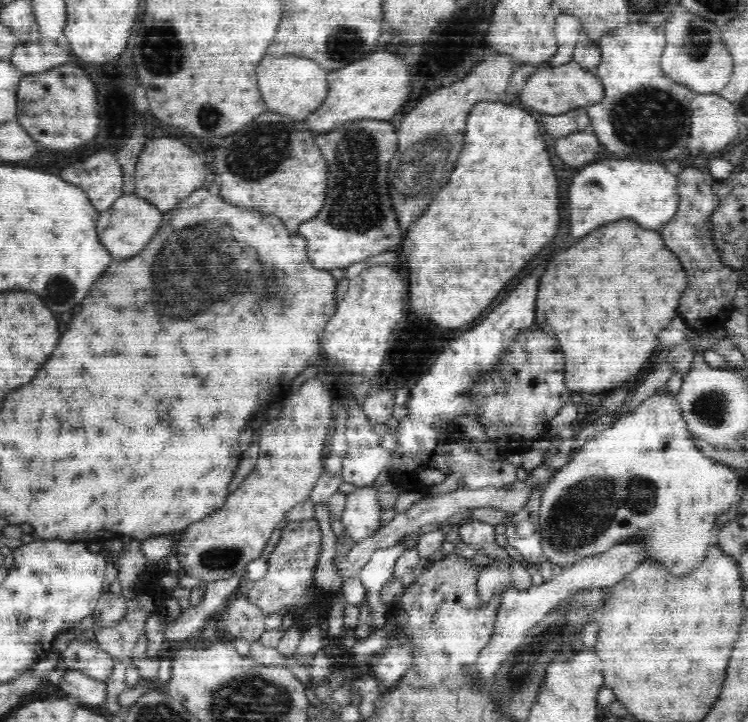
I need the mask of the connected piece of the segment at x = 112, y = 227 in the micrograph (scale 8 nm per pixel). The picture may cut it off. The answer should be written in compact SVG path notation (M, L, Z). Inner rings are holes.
M135 193L123 194L110 209L102 212L98 218L98 236L111 257L116 261L122 261L132 258L146 248L146 245L158 232L162 220L163 213L154 207L153 203L138 198Z

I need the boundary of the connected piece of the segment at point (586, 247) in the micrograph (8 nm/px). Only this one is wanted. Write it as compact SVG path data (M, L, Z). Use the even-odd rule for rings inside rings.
M618 220L584 236L576 246L556 254L558 266L546 266L538 288L536 322L542 330L558 334L565 364L565 385L572 392L600 392L615 388L638 374L658 342L658 334L676 316L680 296L687 287L686 272L678 257L666 250L661 234L640 228L634 220Z

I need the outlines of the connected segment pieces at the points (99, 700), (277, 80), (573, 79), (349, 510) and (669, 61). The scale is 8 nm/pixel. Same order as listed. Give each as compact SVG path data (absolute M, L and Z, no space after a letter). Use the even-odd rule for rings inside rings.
M67 669L59 685L68 696L76 697L82 704L105 704L106 702L106 683L91 678L85 671Z
M266 56L258 66L258 84L267 110L290 116L294 120L305 121L306 116L324 102L328 90L326 70L309 58L302 56Z
M572 61L550 68L540 66L526 79L523 89L519 92L519 98L527 109L556 116L574 108L589 107L600 102L604 96L604 89L601 79L594 72Z
M356 487L347 495L346 506L341 518L345 532L355 542L375 534L380 524L382 509L378 491L374 487Z
M682 6L674 8L664 28L666 46L661 56L664 74L697 94L719 94L728 84L732 74L732 58L726 46L722 44L720 28L714 22L686 12Z

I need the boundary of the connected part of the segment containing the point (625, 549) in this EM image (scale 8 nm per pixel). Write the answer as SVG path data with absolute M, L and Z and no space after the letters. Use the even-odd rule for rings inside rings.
M626 541L614 545L605 553L597 556L583 558L575 562L571 567L564 569L560 574L553 575L545 581L537 580L529 589L519 590L511 586L501 596L501 606L497 610L497 622L489 643L484 647L476 662L474 674L478 672L486 682L492 678L508 655L522 642L524 636L534 628L541 620L544 620L549 612L561 601L571 594L595 588L614 586L621 581L635 566L646 559L646 553L642 550L642 541Z

